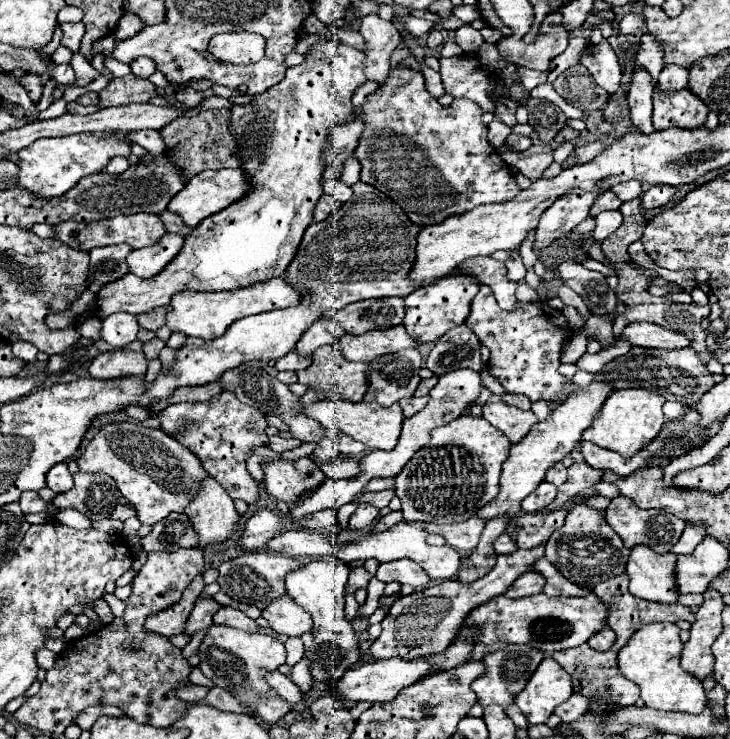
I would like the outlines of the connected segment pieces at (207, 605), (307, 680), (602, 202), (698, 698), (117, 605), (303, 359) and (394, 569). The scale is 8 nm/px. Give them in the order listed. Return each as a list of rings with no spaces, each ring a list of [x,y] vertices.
[[[199,598],[195,608],[191,610],[191,616],[187,618],[185,624],[185,634],[193,636],[199,630],[205,630],[213,624],[213,614],[219,610],[221,606],[213,600],[213,598]]]
[[[303,656],[295,666],[293,666],[293,672],[291,672],[291,680],[303,688],[303,692],[311,690],[311,684],[313,684],[313,678],[311,678],[311,672],[309,672],[309,658]]]
[[[607,190],[607,192],[603,192],[603,196],[599,196],[597,200],[595,200],[595,204],[593,204],[593,208],[591,208],[591,216],[597,216],[599,212],[603,212],[603,210],[617,210],[617,208],[621,208],[621,200],[615,196],[615,192],[611,192],[611,190]]]
[[[651,622],[641,626],[631,636],[631,640],[619,650],[619,672],[639,686],[645,706],[673,712],[681,710],[689,714],[699,714],[707,706],[701,682],[689,672],[685,672],[679,664],[681,650],[683,642],[679,638],[679,628],[671,622]]]
[[[113,593],[103,594],[102,598],[108,603],[115,617],[121,617],[125,611],[126,605],[119,600]]]
[[[295,350],[285,354],[283,358],[277,360],[277,370],[291,370],[291,372],[297,372],[297,370],[303,370],[303,368],[309,368],[311,364],[311,358],[307,356],[299,356]]]
[[[401,558],[401,560],[379,564],[375,578],[381,580],[381,582],[393,582],[393,580],[397,580],[397,582],[401,582],[405,586],[411,586],[413,590],[421,590],[421,588],[433,584],[429,580],[427,572],[423,572],[423,568],[419,568],[409,558]]]

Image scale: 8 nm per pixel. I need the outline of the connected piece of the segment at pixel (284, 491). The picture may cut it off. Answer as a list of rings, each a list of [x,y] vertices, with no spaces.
[[[277,458],[261,464],[265,472],[265,488],[277,500],[287,502],[289,506],[305,492],[317,488],[325,478],[321,468],[311,458],[299,458],[295,462]]]

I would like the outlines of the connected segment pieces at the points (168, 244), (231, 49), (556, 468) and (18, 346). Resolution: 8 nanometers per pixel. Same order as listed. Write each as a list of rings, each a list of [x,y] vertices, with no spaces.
[[[167,232],[153,246],[129,252],[127,256],[129,272],[137,274],[139,278],[151,278],[175,258],[181,246],[183,246],[183,236]]]
[[[229,32],[217,34],[209,42],[209,52],[229,64],[253,64],[265,56],[265,40],[259,34]]]
[[[555,462],[555,464],[547,470],[545,480],[551,482],[551,484],[555,484],[555,486],[561,486],[561,484],[567,480],[567,468],[563,466],[563,462]]]
[[[13,342],[13,356],[31,364],[33,362],[33,348],[35,346],[31,342]]]

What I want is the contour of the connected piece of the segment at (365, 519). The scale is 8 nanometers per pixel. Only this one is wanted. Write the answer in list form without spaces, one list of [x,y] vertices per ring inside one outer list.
[[[359,504],[355,514],[349,518],[349,528],[353,530],[363,530],[365,526],[371,526],[379,516],[379,510],[369,504]]]

